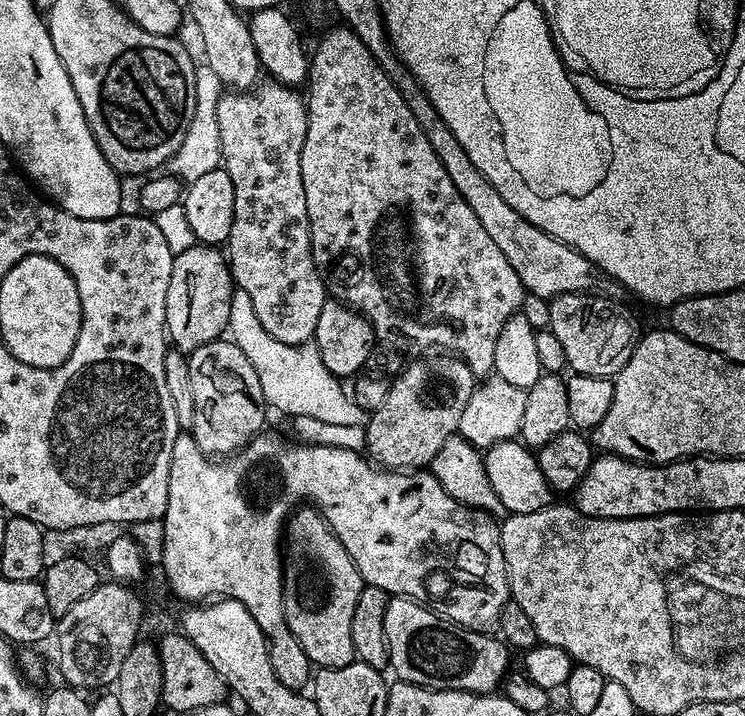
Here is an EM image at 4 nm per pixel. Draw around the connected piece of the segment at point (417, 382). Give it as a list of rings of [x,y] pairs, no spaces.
[[[424,354],[413,360],[416,361],[405,363],[394,376],[385,401],[366,420],[364,447],[367,455],[384,470],[420,470],[431,465],[434,454],[442,450],[442,442],[457,435],[462,410],[466,410],[466,402],[470,402],[472,393],[478,387],[478,377],[470,370],[468,363],[455,354]]]

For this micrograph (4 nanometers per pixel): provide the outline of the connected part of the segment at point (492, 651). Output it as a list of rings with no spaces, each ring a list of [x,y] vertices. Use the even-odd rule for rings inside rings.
[[[393,596],[388,601],[386,642],[391,671],[396,671],[395,675],[399,679],[423,688],[445,688],[446,690],[492,694],[503,685],[505,677],[510,672],[510,667],[508,667],[510,648],[503,639],[486,632],[475,631],[468,626],[455,624],[451,618],[445,618],[440,615],[439,611],[425,608],[423,604],[407,596]]]

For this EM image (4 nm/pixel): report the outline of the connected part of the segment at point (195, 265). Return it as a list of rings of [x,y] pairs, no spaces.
[[[199,242],[175,253],[170,270],[170,286],[166,286],[166,318],[164,327],[171,347],[185,354],[221,339],[234,319],[232,292],[234,281],[225,253],[219,247]]]

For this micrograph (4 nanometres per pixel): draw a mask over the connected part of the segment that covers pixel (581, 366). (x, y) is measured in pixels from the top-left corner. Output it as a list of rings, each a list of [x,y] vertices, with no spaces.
[[[567,292],[548,301],[548,327],[562,342],[568,368],[573,373],[612,378],[630,362],[638,339],[636,320],[631,310],[618,301],[596,292]]]

